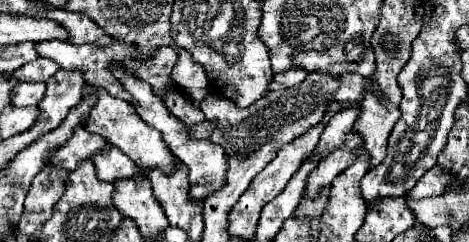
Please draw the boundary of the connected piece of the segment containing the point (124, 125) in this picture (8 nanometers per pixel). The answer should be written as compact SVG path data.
M84 86L84 94L88 90L96 90L98 92L98 102L96 106L90 110L88 118L86 118L86 124L84 128L88 132L94 132L94 134L100 134L104 138L108 138L114 146L118 146L128 158L132 158L132 162L136 162L136 166L140 166L142 170L152 170L152 168L158 168L160 172L164 172L166 176L172 176L180 164L178 164L178 158L168 150L166 142L162 140L162 134L148 126L136 112L136 108L120 98L112 98L106 90L98 88L98 86Z

